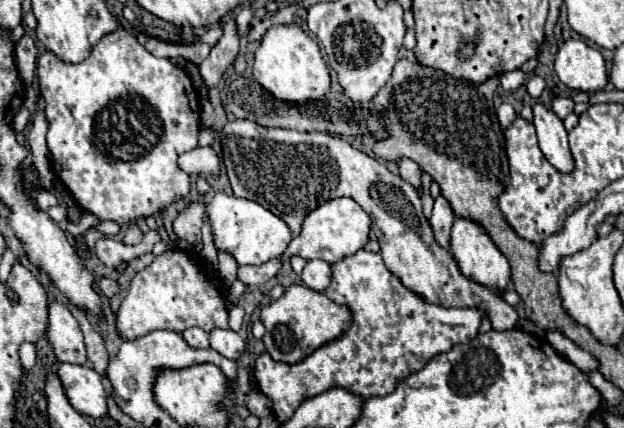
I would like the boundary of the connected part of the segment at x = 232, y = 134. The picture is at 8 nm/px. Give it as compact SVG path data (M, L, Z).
M230 120L224 124L222 136L222 146L226 146L230 154L226 174L234 194L238 198L254 200L280 216L288 224L292 236L300 234L302 220L316 206L338 196L354 198L372 220L384 264L406 288L420 294L424 300L446 308L484 308L486 318L498 332L516 328L517 311L498 294L460 274L452 254L436 244L432 228L422 214L416 188L392 174L384 164L352 148L340 136L326 132L302 134L296 130L264 128L250 120Z

